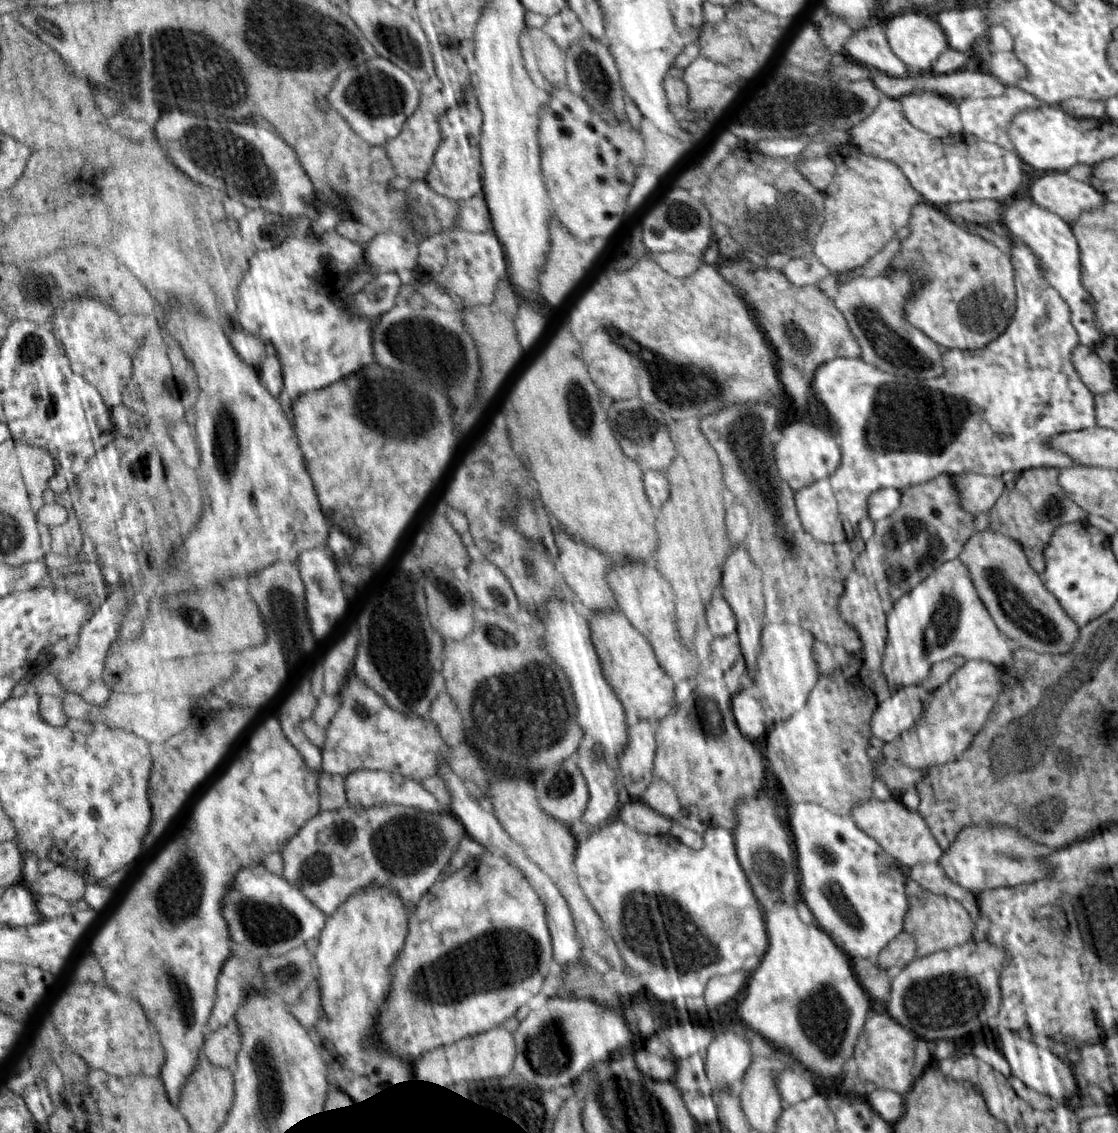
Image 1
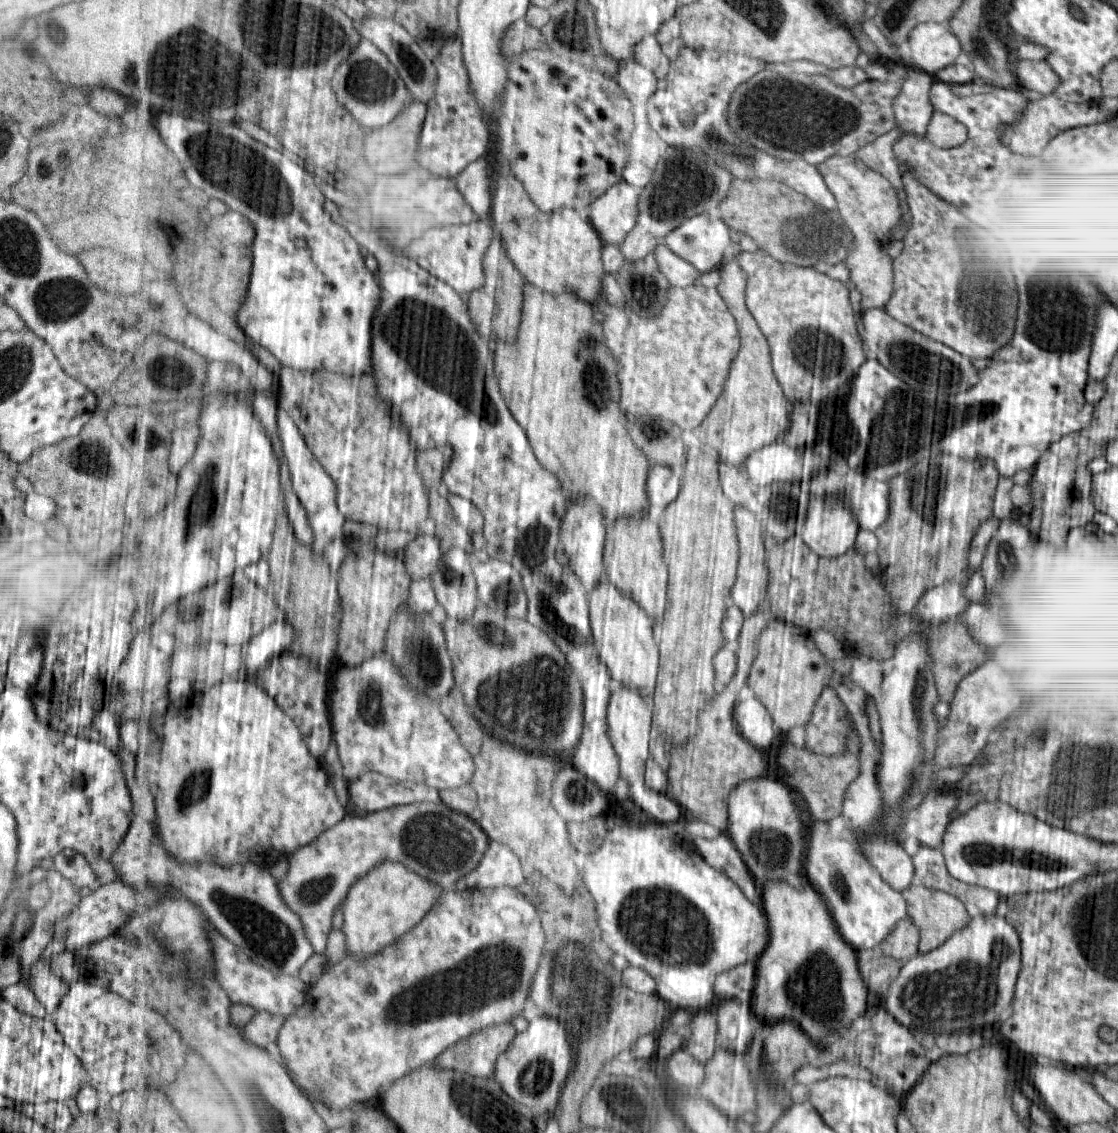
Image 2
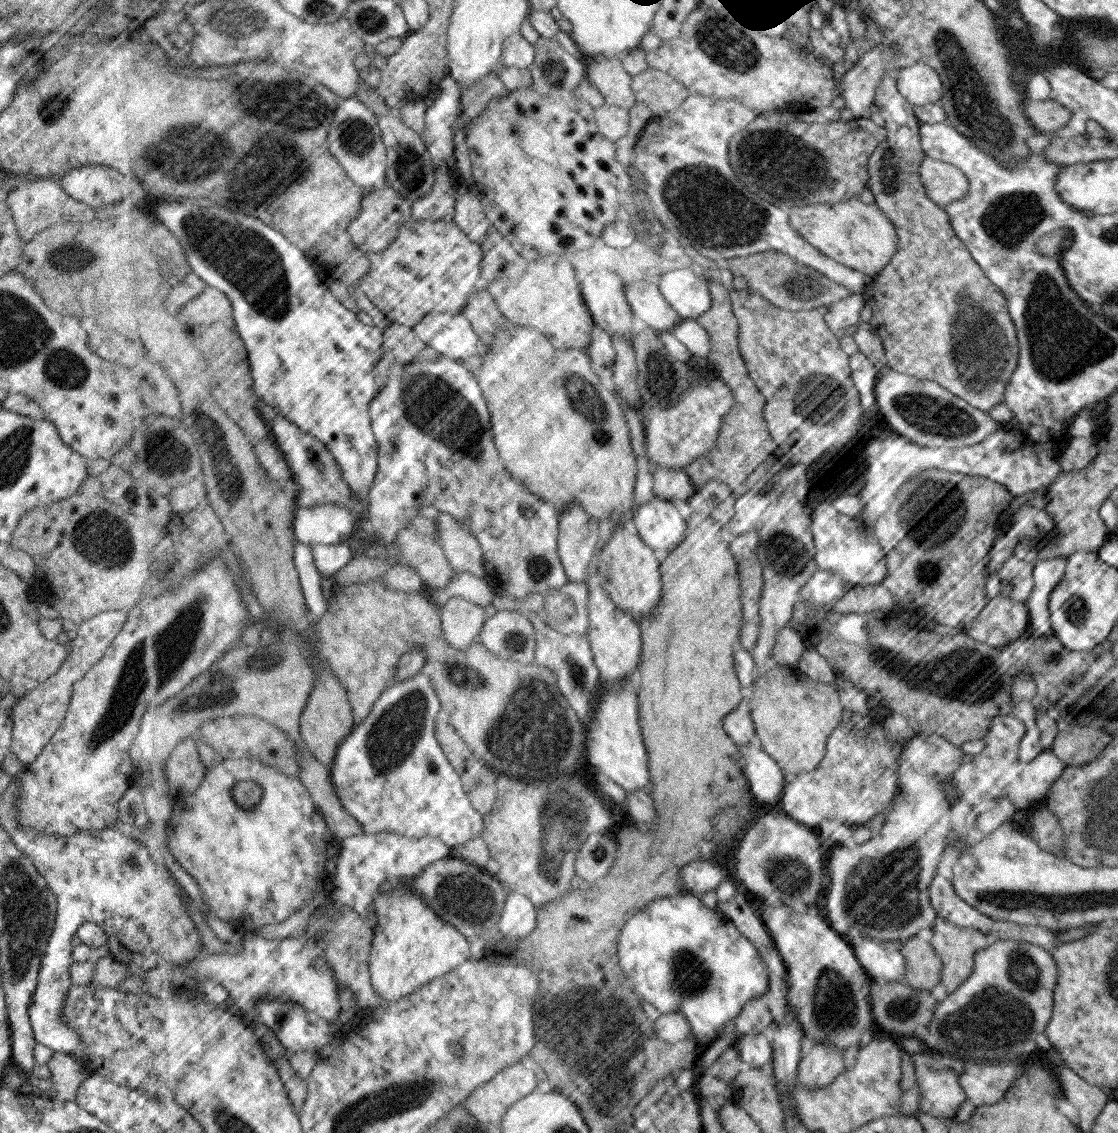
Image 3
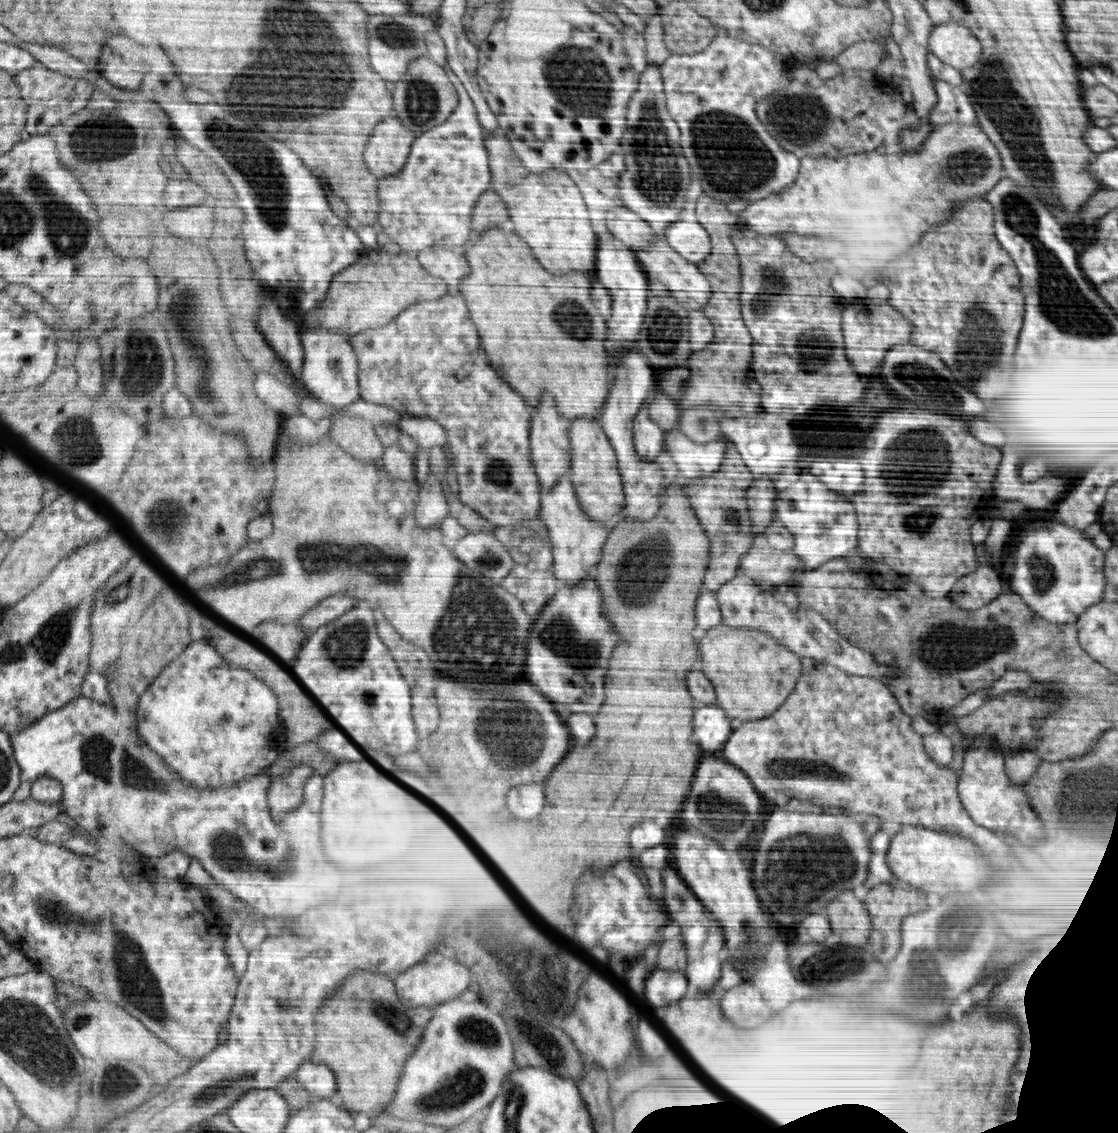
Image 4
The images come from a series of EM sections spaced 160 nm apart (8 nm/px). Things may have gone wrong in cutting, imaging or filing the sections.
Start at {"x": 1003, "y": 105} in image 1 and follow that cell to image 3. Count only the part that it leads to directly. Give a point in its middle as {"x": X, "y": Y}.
{"x": 1072, "y": 151}

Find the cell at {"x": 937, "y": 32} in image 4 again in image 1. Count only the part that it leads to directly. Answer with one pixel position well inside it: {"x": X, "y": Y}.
{"x": 916, "y": 42}

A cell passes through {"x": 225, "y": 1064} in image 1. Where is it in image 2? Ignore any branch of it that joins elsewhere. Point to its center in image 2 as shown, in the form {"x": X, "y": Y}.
{"x": 264, "y": 1030}

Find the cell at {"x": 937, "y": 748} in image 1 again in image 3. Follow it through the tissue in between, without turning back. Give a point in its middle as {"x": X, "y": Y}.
{"x": 995, "y": 774}

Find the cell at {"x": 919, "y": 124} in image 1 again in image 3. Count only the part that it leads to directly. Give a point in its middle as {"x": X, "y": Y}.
{"x": 944, "y": 184}

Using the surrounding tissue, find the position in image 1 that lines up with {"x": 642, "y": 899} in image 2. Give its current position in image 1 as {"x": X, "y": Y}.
{"x": 636, "y": 895}

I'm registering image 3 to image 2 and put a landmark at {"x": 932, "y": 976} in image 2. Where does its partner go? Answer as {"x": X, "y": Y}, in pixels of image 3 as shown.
{"x": 957, "y": 1018}

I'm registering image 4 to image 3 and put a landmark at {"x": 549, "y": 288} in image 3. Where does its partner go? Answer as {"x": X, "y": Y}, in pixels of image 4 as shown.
{"x": 555, "y": 218}

